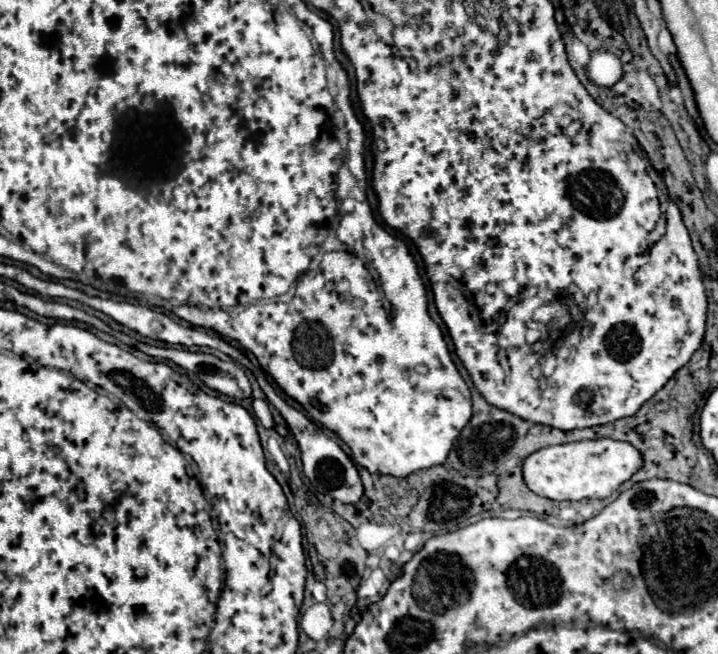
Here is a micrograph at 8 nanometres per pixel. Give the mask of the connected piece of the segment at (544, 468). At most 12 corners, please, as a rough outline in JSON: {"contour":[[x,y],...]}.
{"contour":[[597,438],[533,452],[531,492],[551,500],[611,496],[641,452]]}

